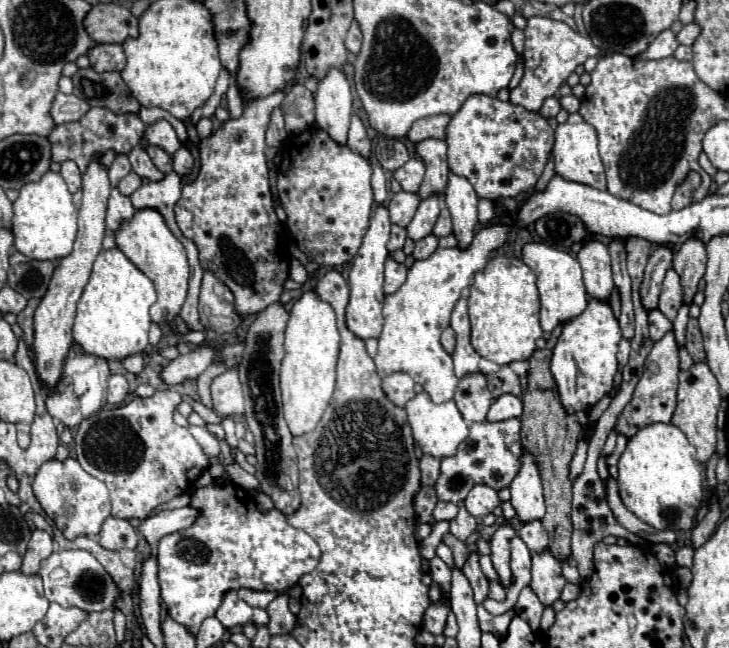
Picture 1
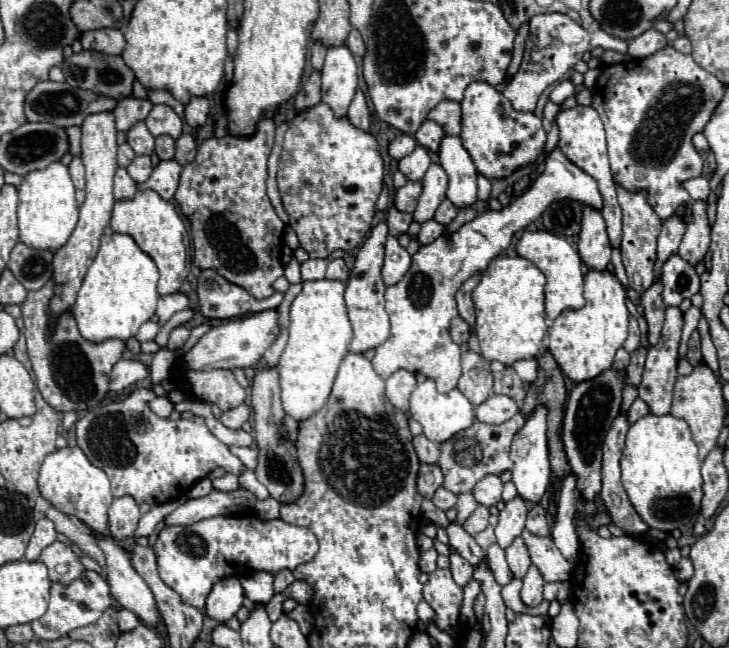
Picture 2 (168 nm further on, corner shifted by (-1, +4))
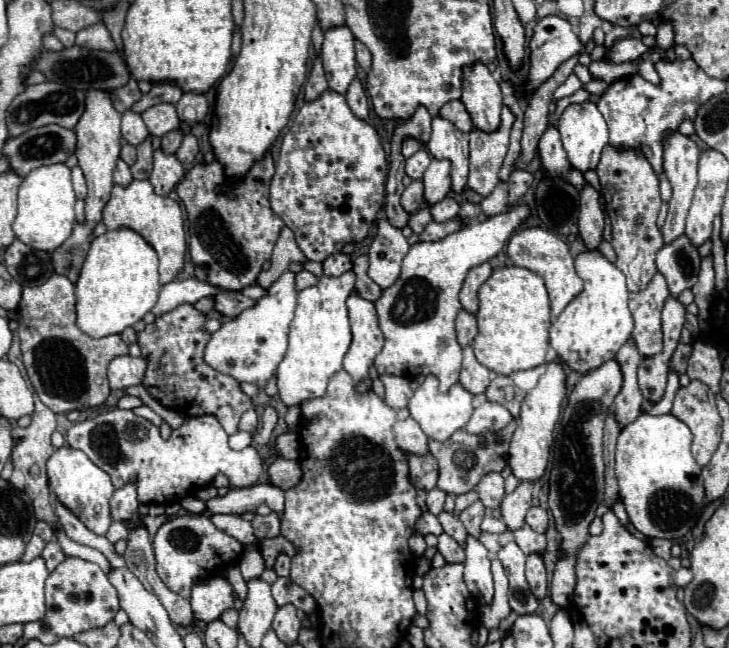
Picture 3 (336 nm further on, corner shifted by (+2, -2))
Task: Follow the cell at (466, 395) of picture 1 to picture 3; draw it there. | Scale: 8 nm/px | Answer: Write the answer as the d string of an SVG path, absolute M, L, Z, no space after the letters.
M471 346L463 348L463 368L459 384L471 394L485 394L489 386L489 370L477 362Z

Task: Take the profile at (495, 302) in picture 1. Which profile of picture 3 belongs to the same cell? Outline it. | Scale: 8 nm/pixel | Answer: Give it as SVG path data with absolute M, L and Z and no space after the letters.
M519 266L495 268L479 288L477 326L479 332L473 340L473 350L485 368L497 374L513 374L543 364L551 326L549 298L543 278Z

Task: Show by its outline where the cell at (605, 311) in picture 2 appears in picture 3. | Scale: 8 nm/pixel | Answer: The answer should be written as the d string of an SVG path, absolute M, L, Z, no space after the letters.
M587 250L575 258L575 268L583 280L583 292L567 304L567 308L555 318L549 330L549 344L557 352L557 360L571 370L587 374L607 360L613 360L619 348L633 332L633 316L627 308L625 276L615 264L607 262L599 250Z

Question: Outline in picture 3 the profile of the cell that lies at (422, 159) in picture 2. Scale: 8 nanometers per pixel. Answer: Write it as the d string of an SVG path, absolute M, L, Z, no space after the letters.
M427 150L415 152L415 154L407 160L407 166L405 166L407 176L413 178L413 180L421 180L421 178L423 178L423 172L425 172L427 166L429 166L429 162L431 162L431 154L429 154Z

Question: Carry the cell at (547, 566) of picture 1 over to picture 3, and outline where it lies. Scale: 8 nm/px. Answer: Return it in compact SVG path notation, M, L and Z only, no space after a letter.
M525 524L521 530L515 530L513 536L515 536L515 542L519 544L519 548L521 548L525 554L543 554L545 548L547 548L545 534L533 532L527 524Z

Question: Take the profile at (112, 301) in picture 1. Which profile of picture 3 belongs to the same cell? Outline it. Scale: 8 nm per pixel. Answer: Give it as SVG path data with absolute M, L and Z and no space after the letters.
M129 228L107 230L93 238L75 286L77 326L91 338L121 334L125 328L135 326L155 306L159 288L155 250Z

